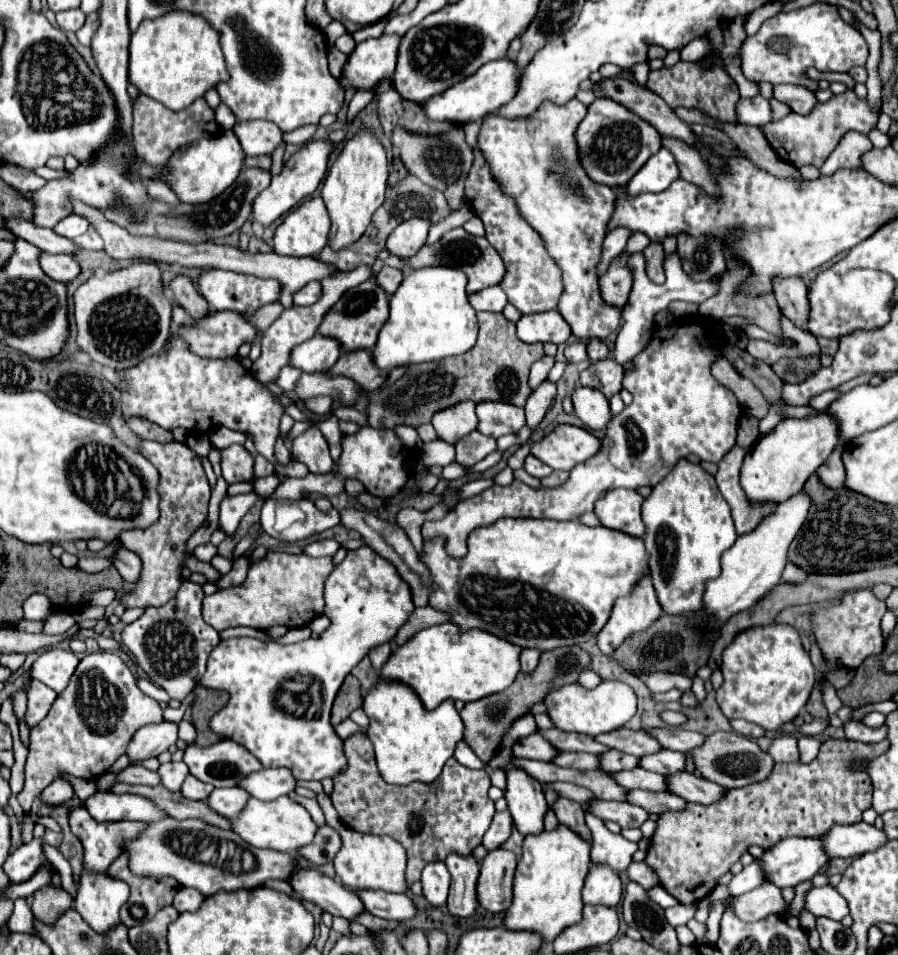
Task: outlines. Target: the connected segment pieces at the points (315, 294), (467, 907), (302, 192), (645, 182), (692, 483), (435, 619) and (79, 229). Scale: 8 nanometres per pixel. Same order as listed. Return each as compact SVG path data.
M309 282L299 292L293 294L293 304L297 304L297 306L311 306L319 298L321 298L321 284L319 282Z
M447 856L445 860L451 872L451 890L447 908L455 916L471 916L477 908L475 884L479 876L479 864L473 856Z
M311 140L307 146L303 146L295 156L291 156L283 170L271 178L271 184L269 188L265 188L261 194L257 194L255 202L253 202L253 220L263 224L263 226L269 226L273 224L279 216L287 214L291 208L295 208L301 200L305 200L307 196L311 196L317 186L321 184L325 172L327 172L327 158L331 154L333 146L325 140Z
M661 148L649 162L641 166L641 170L631 178L625 186L627 196L639 196L643 192L663 192L669 184L679 178L679 170L673 154Z
M681 458L673 472L653 486L651 494L643 500L643 520L647 526L643 540L651 556L651 580L661 608L667 614L691 614L701 610L707 582L721 574L721 554L731 548L737 538L729 504L725 504L725 498L717 492L713 476L699 464Z
M429 606L415 608L415 612L409 616L407 624L397 632L393 642L397 646L403 646L409 638L413 638L423 628L429 628L429 626L435 626L441 622L449 622L449 616L445 616L445 612L437 612L437 608L429 608Z
M69 214L67 218L59 220L53 230L55 230L59 236L65 236L65 238L71 238L71 240L73 240L73 238L81 236L87 228L89 228L89 222L87 222L85 218L77 216L77 214Z

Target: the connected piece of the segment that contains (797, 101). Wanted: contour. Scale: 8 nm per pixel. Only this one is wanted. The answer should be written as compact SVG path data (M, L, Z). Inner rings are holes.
M793 84L773 86L773 98L789 104L791 110L797 112L797 114L809 114L817 104L817 96L815 96L813 90L793 86Z

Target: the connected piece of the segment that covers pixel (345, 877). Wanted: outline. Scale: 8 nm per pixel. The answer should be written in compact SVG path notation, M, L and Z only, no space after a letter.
M319 794L317 802L321 804L321 808L325 812L327 824L331 828L335 828L343 838L343 848L339 850L339 854L333 860L335 872L337 872L339 880L343 882L343 886L349 890L383 890L383 892L405 894L409 890L409 886L405 880L405 860L407 858L405 858L403 846L389 836L361 834L361 832L355 832L351 828L345 828L345 824L341 824L337 810L333 808L327 794Z

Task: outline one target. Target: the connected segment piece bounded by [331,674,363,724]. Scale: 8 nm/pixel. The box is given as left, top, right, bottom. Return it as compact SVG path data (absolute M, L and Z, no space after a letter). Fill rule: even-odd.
M347 676L343 686L337 692L335 704L333 704L333 712L331 712L331 724L339 724L341 720L349 718L349 714L361 706L361 686L359 680L355 676Z

